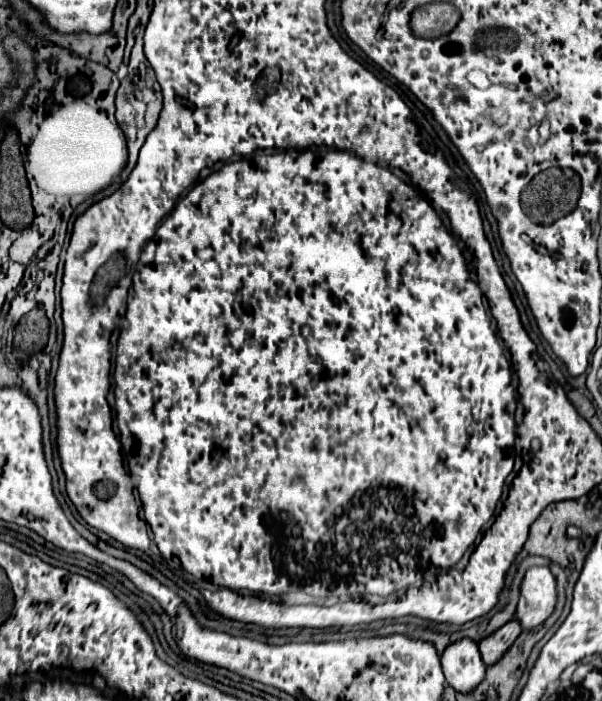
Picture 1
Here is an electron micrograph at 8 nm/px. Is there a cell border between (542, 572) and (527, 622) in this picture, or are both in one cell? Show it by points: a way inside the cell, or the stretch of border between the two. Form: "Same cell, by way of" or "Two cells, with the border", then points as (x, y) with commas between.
Same cell, by way of (537, 596)

